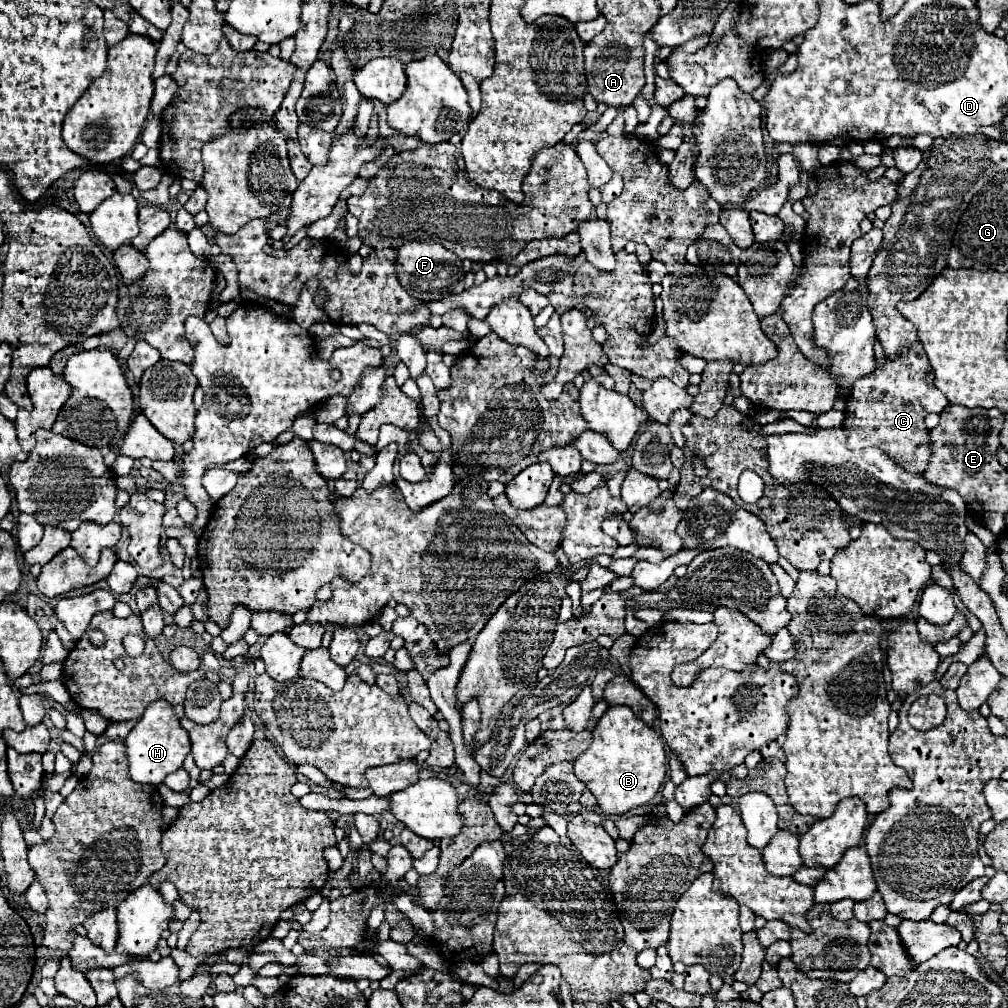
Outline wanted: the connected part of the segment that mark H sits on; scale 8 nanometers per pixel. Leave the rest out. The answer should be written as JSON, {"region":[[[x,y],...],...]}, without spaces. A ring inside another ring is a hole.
{"region":[[[156,699],[146,707],[142,719],[128,733],[124,743],[128,747],[130,777],[138,783],[150,783],[150,785],[160,785],[166,775],[182,767],[184,757],[190,753],[190,737],[186,729],[182,729],[180,719],[176,717],[172,705],[166,699]]]}

